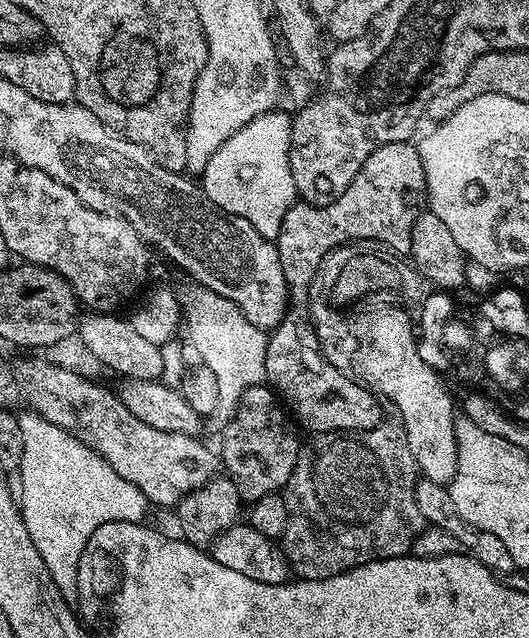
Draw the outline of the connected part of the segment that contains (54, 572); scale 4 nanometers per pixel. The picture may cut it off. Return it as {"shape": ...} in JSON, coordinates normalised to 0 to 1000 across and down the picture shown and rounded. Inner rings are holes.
{"shape":[[[40,646],[32,657],[40,668],[43,694],[42,729],[34,735],[34,785],[40,792],[40,807],[64,857],[78,868],[87,892],[95,892],[95,904],[102,904],[102,917],[110,917],[123,939],[136,942],[144,939],[147,879],[163,854],[172,850],[178,831],[216,817],[267,820],[276,813],[284,790],[257,760],[227,748],[189,712],[178,710],[136,680],[106,672],[98,661],[87,660],[68,646]]]}

